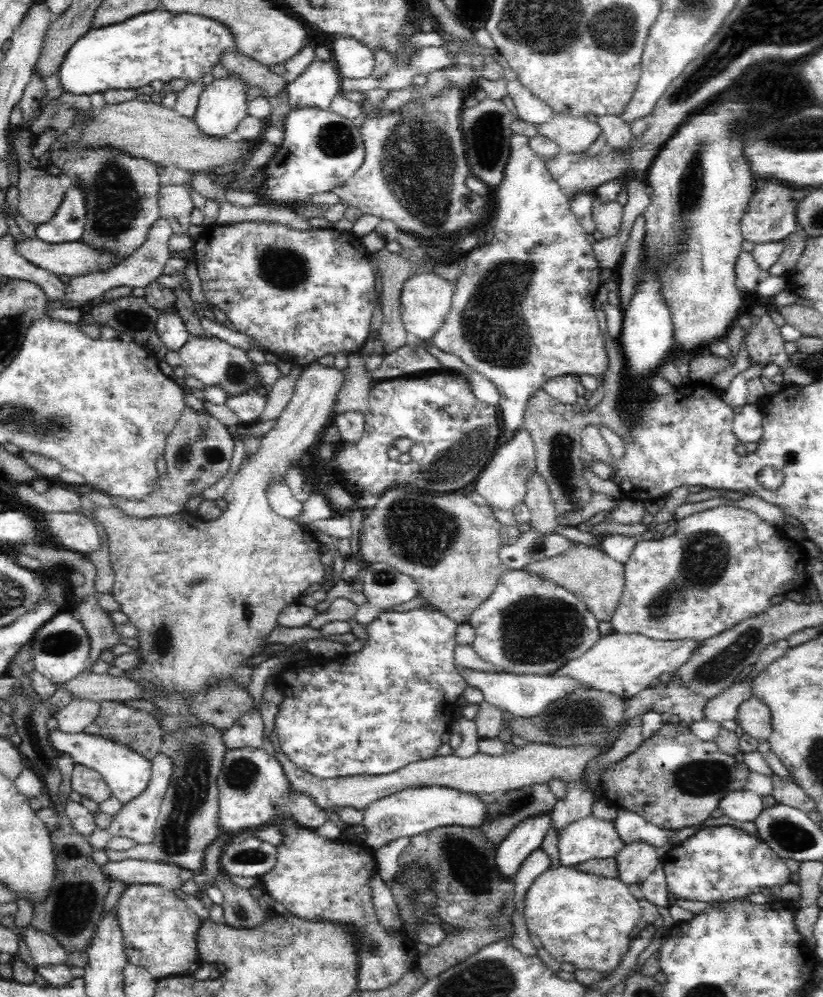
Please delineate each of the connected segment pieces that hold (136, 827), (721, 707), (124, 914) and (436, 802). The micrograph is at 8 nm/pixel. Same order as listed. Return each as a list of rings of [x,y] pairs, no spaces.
[[[158,753],[151,760],[151,777],[143,791],[137,794],[134,798],[125,802],[116,812],[109,818],[110,824],[106,828],[94,828],[92,834],[86,838],[94,849],[102,849],[107,845],[112,838],[124,836],[133,840],[135,844],[148,844],[153,839],[153,834],[156,825],[156,819],[160,810],[160,803],[164,798],[166,789],[168,788],[168,781],[170,780],[172,763],[164,754]]]
[[[746,678],[744,682],[734,683],[728,690],[708,700],[706,710],[704,710],[706,719],[718,723],[724,720],[735,720],[740,704],[753,698],[752,686],[753,679]]]
[[[130,884],[118,899],[116,915],[124,935],[128,962],[148,969],[157,980],[168,977],[191,980],[202,960],[197,947],[197,932],[202,920],[174,894],[156,884]]]
[[[432,785],[407,788],[379,798],[362,809],[362,829],[366,831],[363,843],[374,852],[392,840],[413,837],[439,827],[466,826],[480,828],[486,822],[485,806],[476,795],[455,788]]]

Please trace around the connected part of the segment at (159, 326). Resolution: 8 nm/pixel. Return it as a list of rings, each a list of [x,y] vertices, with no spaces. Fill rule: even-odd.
[[[175,304],[159,311],[154,325],[157,336],[164,342],[164,346],[168,351],[178,352],[191,336]]]

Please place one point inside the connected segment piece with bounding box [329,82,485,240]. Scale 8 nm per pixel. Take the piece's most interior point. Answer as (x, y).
(414, 172)

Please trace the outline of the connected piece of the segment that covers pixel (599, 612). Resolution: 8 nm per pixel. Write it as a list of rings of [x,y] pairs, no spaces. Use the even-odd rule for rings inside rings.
[[[574,544],[566,549],[564,554],[530,564],[525,570],[552,580],[574,593],[587,604],[589,612],[592,612],[599,622],[611,622],[626,587],[625,564],[613,560],[599,548],[585,545]]]

